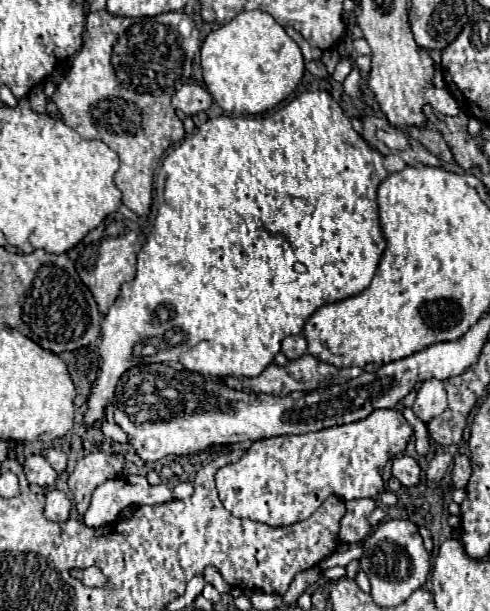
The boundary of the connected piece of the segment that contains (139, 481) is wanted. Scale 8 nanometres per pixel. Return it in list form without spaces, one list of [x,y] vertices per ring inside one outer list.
[[[128,475],[102,483],[92,493],[92,503],[84,515],[88,527],[102,527],[118,519],[118,513],[128,505],[158,505],[172,499],[172,491],[160,483],[150,485],[146,477]]]

